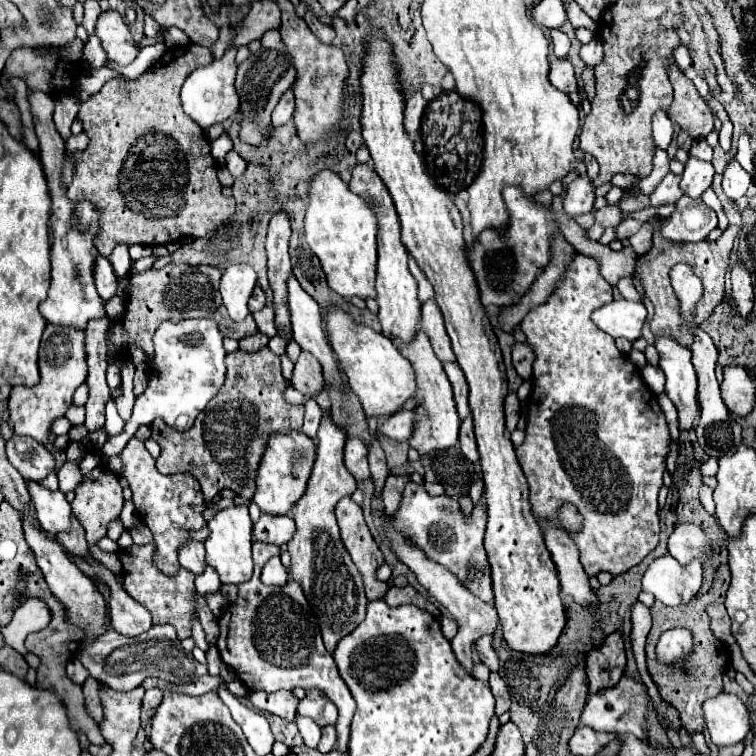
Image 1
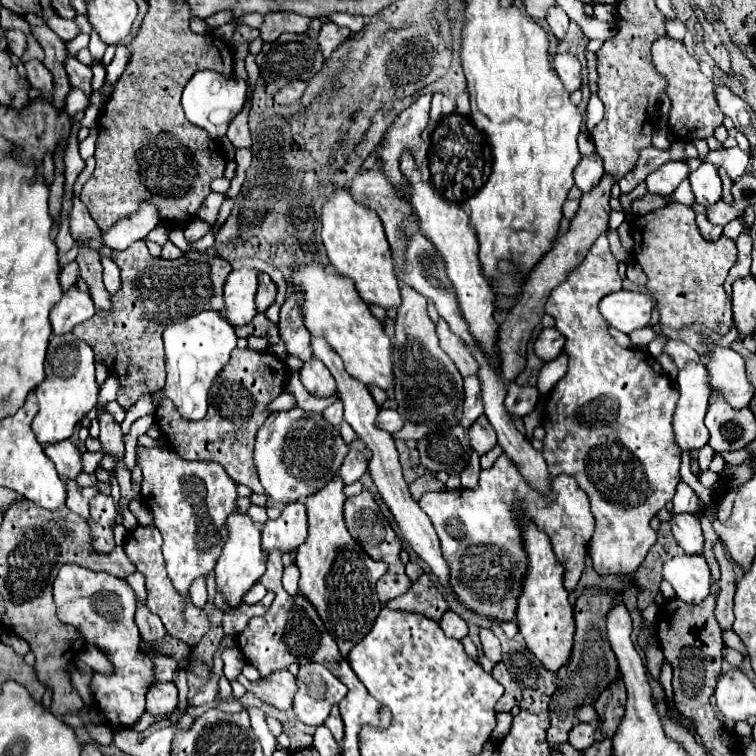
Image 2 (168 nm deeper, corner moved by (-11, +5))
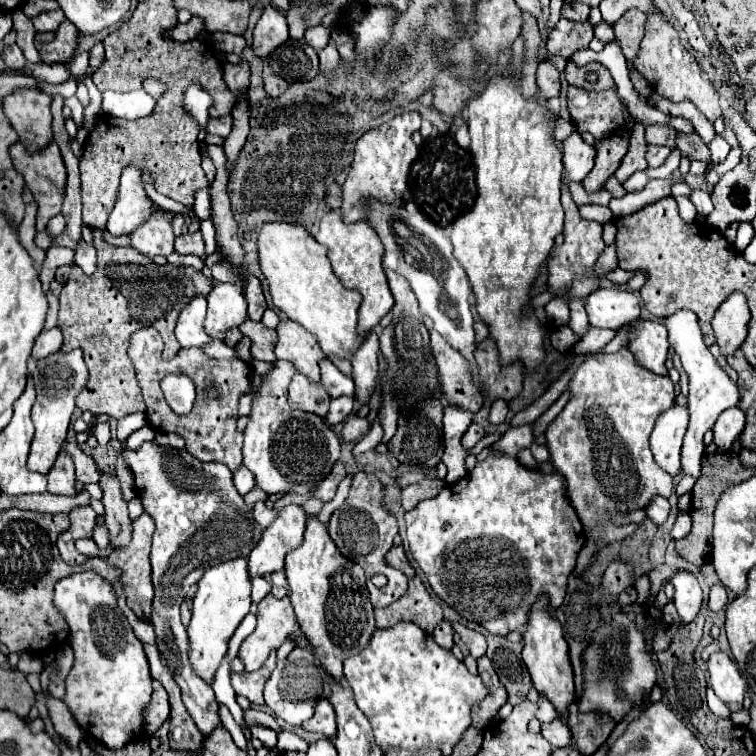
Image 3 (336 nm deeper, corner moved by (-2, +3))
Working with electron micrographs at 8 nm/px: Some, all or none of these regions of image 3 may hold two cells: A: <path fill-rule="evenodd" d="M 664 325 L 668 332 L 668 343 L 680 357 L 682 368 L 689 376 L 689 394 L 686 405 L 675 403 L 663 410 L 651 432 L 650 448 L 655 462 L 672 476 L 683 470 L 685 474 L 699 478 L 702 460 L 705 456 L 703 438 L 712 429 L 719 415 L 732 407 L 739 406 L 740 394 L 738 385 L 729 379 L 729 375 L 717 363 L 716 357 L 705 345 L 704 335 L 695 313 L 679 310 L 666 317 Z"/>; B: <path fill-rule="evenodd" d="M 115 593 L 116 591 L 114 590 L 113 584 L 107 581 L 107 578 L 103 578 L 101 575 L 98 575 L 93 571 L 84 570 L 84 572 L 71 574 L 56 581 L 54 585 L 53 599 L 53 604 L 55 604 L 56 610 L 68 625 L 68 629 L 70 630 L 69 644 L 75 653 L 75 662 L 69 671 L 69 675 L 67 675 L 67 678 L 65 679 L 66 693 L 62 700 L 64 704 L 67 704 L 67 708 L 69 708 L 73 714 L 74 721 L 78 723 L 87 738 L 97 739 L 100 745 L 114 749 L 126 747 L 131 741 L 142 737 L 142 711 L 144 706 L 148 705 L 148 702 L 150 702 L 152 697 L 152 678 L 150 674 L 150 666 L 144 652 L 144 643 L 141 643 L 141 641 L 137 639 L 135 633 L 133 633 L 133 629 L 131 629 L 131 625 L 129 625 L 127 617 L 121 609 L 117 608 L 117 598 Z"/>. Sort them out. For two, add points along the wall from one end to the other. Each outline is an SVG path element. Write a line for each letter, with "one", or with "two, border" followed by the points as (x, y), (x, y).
A: two, border (687, 406), (687, 428), (680, 451), (681, 469)
B: one

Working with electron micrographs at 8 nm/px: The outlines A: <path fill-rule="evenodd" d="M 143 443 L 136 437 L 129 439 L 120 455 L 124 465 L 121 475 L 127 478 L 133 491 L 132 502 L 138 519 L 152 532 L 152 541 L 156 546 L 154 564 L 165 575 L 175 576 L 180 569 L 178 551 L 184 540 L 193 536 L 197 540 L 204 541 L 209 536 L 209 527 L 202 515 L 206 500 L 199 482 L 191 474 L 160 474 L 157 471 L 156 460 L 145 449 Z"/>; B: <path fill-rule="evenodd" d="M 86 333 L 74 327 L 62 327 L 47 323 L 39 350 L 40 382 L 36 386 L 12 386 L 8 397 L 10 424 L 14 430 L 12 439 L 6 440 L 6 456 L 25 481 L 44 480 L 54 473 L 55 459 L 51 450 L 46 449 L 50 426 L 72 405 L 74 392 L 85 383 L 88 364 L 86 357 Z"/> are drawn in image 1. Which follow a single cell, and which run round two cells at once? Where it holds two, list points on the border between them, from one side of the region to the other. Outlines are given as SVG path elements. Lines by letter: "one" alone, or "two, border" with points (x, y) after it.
A: one
B: two, border (14, 434), (28, 435), (44, 445)

